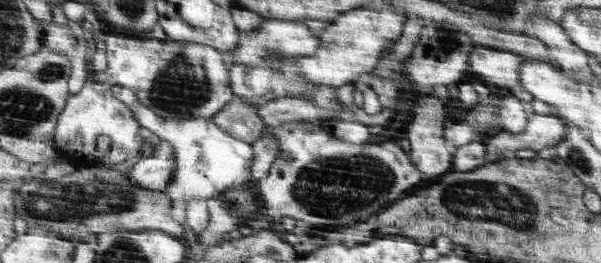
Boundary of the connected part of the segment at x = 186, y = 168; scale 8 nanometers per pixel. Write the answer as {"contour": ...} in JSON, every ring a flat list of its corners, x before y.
{"contour":[[122,86,114,87,114,95,125,102,134,113,134,117,145,129,157,134,160,141,172,145,174,153,174,172,168,189,163,194,172,201,209,201,222,195,223,191,250,180,252,166,252,144,240,141,225,133,211,119,192,118,176,121,156,115,142,105,135,93]]}

